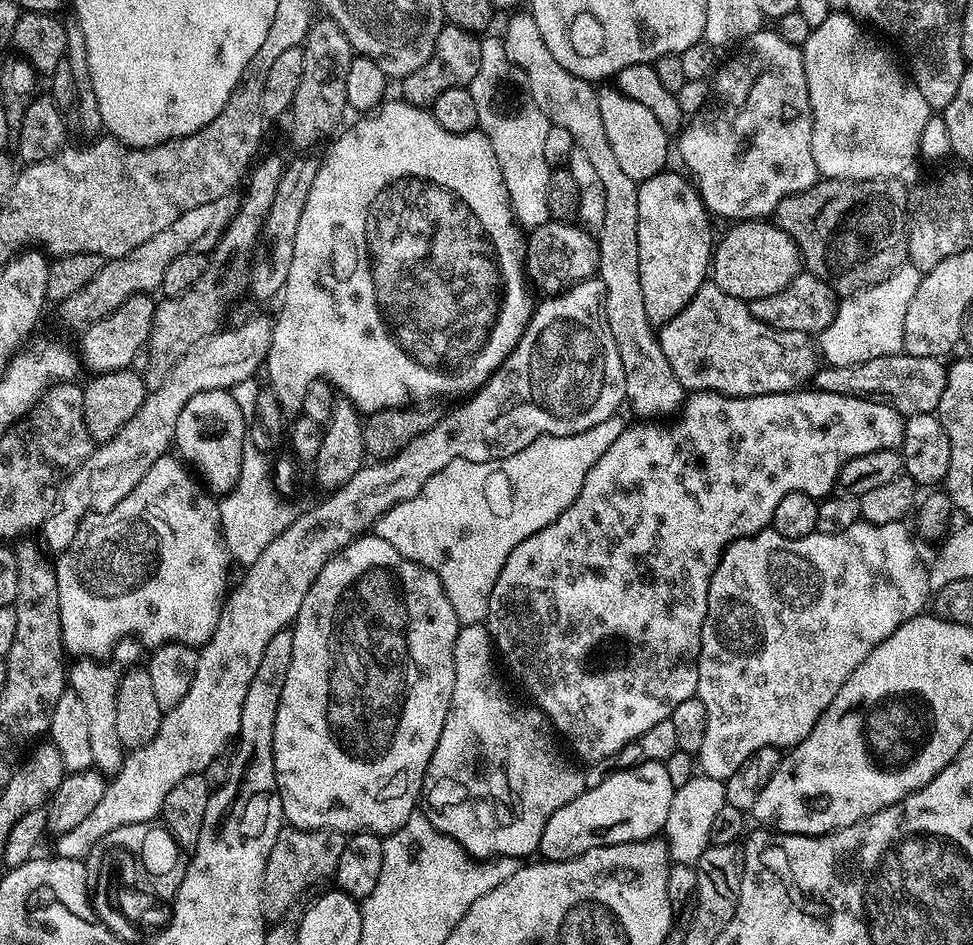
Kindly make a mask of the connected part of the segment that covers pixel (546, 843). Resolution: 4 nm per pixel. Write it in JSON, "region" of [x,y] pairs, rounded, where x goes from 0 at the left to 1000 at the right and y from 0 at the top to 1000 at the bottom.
{"region":[[[664,804],[653,813],[633,817],[619,832],[601,834],[590,849],[582,849],[582,853],[565,861],[565,870],[557,878],[554,905],[559,910],[589,910],[599,902],[619,895],[677,886],[682,879],[684,861],[689,861],[692,837],[681,806]]]}

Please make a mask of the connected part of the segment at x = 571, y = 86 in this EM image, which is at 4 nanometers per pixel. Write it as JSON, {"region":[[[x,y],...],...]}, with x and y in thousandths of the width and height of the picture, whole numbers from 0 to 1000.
{"region":[[[534,11],[522,21],[516,33],[516,41],[525,63],[539,75],[545,99],[561,121],[564,131],[580,134],[590,146],[610,176],[615,188],[619,188],[619,201],[623,201],[623,226],[615,242],[617,283],[615,295],[621,301],[621,327],[639,379],[643,400],[643,428],[658,442],[676,442],[678,438],[692,436],[703,425],[705,413],[697,404],[680,366],[675,348],[664,337],[664,324],[660,324],[660,298],[656,290],[656,201],[657,194],[638,179],[630,156],[623,144],[616,116],[614,94],[605,86],[594,83],[582,74],[565,57],[557,36],[553,36],[553,23],[542,12]]]}

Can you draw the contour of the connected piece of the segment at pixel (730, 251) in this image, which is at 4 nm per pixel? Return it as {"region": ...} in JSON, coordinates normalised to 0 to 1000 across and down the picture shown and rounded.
{"region":[[[784,232],[762,233],[749,241],[752,242],[741,254],[739,251],[735,255],[730,280],[731,299],[746,307],[746,311],[766,320],[788,315],[791,311],[800,311],[800,307],[808,307],[824,287],[818,257],[797,236]]]}

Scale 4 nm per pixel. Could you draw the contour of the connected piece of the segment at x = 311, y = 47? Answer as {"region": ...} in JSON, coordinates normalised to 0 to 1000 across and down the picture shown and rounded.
{"region":[[[336,19],[326,20],[322,24],[310,50],[312,53],[310,87],[306,87],[306,95],[302,99],[298,115],[300,152],[308,157],[304,159],[325,159],[321,157],[327,156],[329,151],[332,153],[350,134],[349,126],[353,125],[354,119],[359,117],[356,78],[360,75],[364,56],[356,36],[351,36],[345,24]]]}

